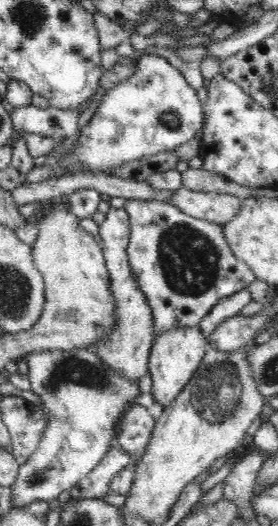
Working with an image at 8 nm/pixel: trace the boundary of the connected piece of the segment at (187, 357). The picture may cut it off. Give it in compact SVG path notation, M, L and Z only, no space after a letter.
M199 327L172 328L155 336L149 356L149 374L152 376L152 391L156 403L166 410L176 398L185 390L194 373L198 371L202 358L209 349L207 338Z

